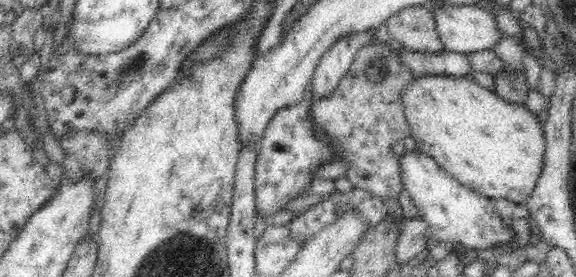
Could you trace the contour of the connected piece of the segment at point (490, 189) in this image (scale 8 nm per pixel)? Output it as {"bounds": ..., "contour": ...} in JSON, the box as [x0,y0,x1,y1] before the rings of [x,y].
{"bounds":[400,74,545,204],"contour":[[[425,74],[414,77],[407,85],[402,87],[400,91],[400,102],[403,106],[406,124],[409,128],[409,134],[413,137],[415,148],[431,156],[448,176],[455,178],[458,182],[462,183],[465,188],[475,191],[481,196],[488,197],[491,200],[496,198],[504,198],[512,200],[517,204],[523,204],[525,199],[528,198],[538,173],[541,169],[542,155],[544,154],[545,140],[543,130],[540,129],[536,115],[532,115],[525,106],[516,106],[511,102],[506,102],[504,98],[498,98],[496,93],[490,89],[482,87],[478,83],[472,81],[468,76],[452,76],[440,74]]]}

